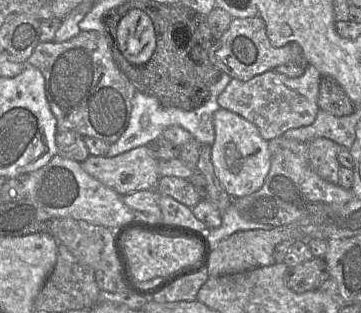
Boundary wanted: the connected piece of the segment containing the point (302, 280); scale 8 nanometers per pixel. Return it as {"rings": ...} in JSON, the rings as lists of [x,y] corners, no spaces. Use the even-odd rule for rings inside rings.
{"rings":[[[313,257],[296,266],[288,267],[284,282],[286,286],[297,294],[319,289],[330,277],[323,258]]]}

